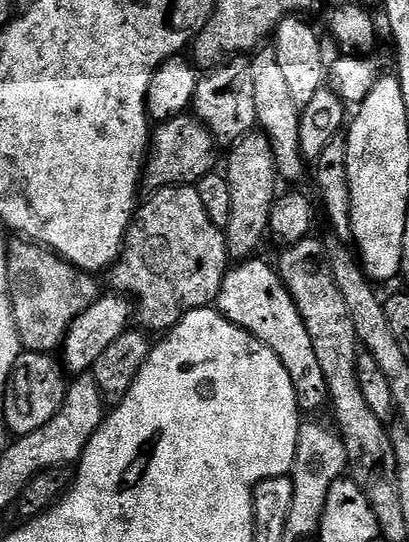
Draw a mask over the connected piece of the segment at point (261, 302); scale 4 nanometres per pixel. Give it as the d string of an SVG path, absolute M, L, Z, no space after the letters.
M254 256L236 263L234 268L226 269L221 280L221 287L215 299L217 313L243 328L251 336L255 336L287 368L287 376L291 376L291 384L295 388L297 405L302 411L317 410L326 405L329 389L323 376L323 368L319 368L319 360L315 357L315 348L311 348L311 336L307 336L307 326L303 324L303 316L299 316L299 308L295 308L295 300L281 283L281 275L261 259Z

